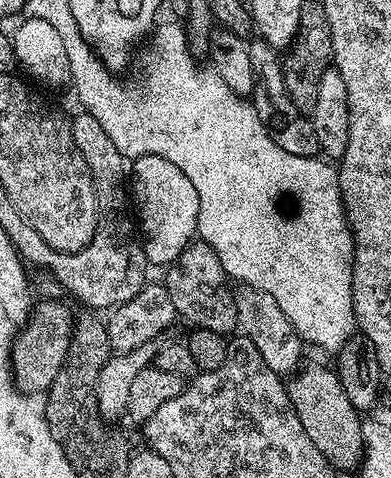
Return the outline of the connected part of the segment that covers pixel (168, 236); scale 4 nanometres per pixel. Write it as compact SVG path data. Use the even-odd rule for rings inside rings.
M141 156L131 165L131 189L136 209L139 240L150 266L174 264L197 233L200 200L189 177L163 156Z

